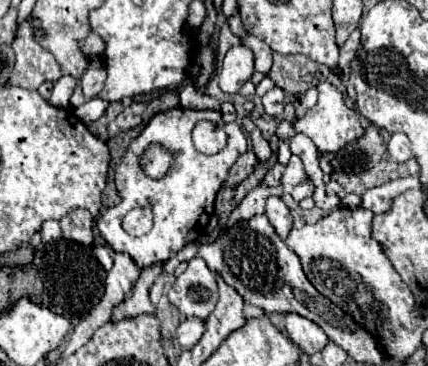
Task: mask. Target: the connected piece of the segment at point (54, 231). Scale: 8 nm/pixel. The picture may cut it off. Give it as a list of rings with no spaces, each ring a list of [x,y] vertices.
[[[45,221],[43,227],[41,227],[41,239],[43,239],[43,243],[61,239],[61,227],[59,227],[59,221]]]

